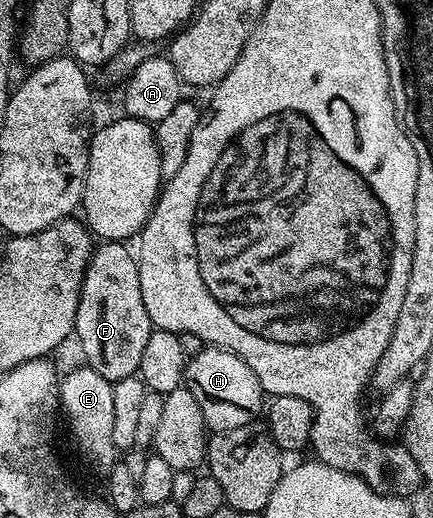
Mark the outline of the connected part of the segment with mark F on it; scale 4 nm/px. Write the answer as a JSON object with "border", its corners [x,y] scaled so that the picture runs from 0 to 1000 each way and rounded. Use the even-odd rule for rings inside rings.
{"border":[[[245,465],[226,475],[215,479],[189,544],[171,647],[203,707],[252,739],[268,741],[286,728],[319,724],[323,689],[333,689],[351,625],[323,566],[323,519],[312,486],[303,479],[298,485],[291,479],[298,475],[282,465]]]}

